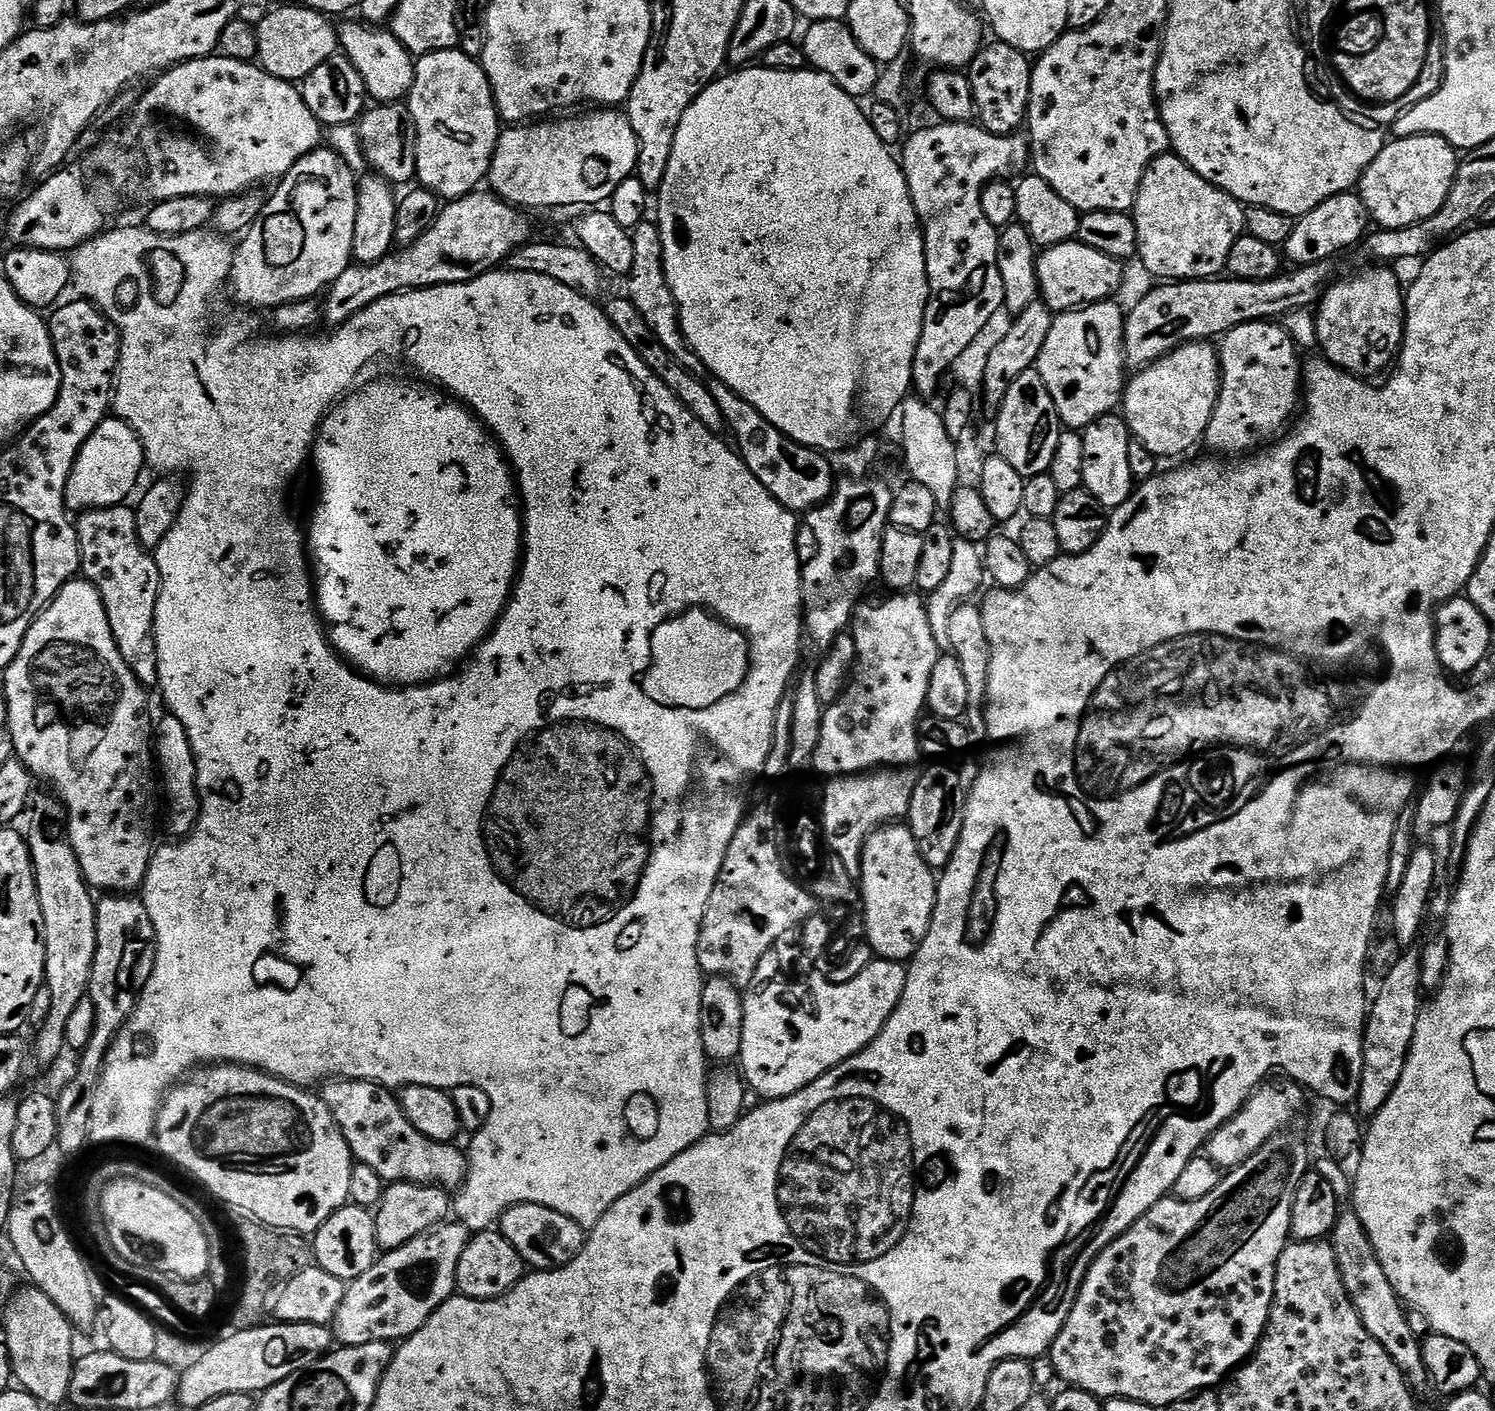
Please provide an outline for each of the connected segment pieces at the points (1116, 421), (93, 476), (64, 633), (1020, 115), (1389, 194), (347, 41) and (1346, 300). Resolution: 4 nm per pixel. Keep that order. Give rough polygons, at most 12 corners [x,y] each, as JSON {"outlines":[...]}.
{"outlines":[[[1123,415],[1083,429],[1083,491],[1105,510],[1132,496]],[[105,417],[76,456],[65,508],[123,505],[145,466],[135,430]],[[74,578],[2,674],[88,887],[152,861],[154,724]],[[1003,42],[981,47],[966,75],[979,127],[1019,133],[1034,64]],[[1401,136],[1358,185],[1381,229],[1428,220],[1446,202],[1458,152]],[[341,23],[338,48],[373,101],[412,89],[416,60],[391,31]],[[1388,266],[1329,286],[1315,309],[1323,359],[1391,369],[1405,293]]]}

